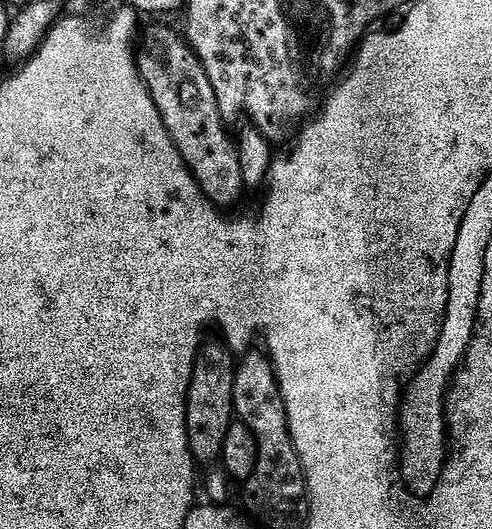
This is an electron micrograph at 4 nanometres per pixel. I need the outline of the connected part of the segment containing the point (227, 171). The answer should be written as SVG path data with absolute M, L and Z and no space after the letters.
M151 25L140 37L138 34L133 64L165 123L165 131L169 131L185 167L203 194L214 205L235 205L245 194L239 150L232 134L230 137L223 126L225 119L217 107L217 95L213 95L213 83L209 83L205 67L186 40L176 30L175 33L167 25Z

